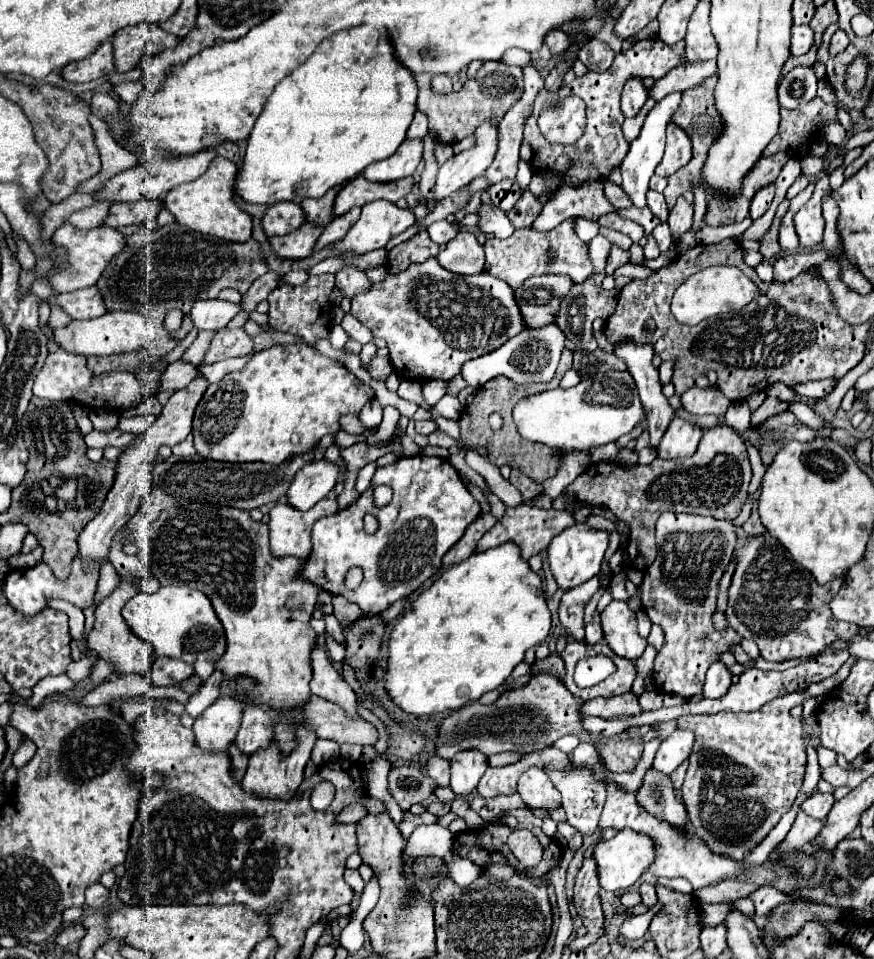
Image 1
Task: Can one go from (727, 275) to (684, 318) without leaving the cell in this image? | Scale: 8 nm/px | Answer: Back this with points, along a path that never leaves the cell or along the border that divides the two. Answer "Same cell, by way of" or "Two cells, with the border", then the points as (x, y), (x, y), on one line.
Same cell, by way of (719, 286)

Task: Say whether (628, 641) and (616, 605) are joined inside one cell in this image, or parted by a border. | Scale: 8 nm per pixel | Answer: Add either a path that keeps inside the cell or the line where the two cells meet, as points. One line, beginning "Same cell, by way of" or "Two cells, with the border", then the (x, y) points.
Same cell, by way of (629, 638), (620, 629)

